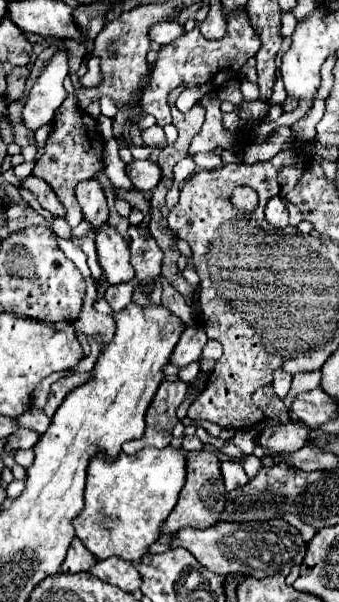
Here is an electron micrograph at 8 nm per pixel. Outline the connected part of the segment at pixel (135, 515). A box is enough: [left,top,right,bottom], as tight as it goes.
[73,446,187,562]

